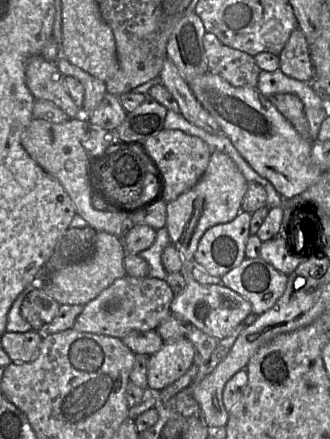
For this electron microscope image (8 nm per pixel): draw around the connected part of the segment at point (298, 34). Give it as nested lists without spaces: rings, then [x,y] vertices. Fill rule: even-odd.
[[[300,27],[294,29],[280,55],[280,70],[288,77],[303,82],[312,82],[314,67],[309,44]]]

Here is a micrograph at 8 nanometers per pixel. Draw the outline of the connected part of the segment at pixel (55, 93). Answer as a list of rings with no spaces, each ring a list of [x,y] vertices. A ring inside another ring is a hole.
[[[41,54],[31,56],[26,63],[26,84],[35,100],[53,102],[70,118],[79,116],[79,108],[70,97],[64,83],[65,75],[57,63],[49,63]]]

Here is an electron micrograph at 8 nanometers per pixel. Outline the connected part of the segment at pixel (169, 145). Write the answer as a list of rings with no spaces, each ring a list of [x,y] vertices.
[[[163,129],[144,141],[144,147],[159,166],[165,180],[164,201],[176,200],[180,195],[193,188],[204,175],[211,158],[209,145],[197,136],[182,130]]]

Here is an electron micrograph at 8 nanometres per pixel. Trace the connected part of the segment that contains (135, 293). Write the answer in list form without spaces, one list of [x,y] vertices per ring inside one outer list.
[[[125,275],[84,305],[83,311],[74,322],[73,329],[119,339],[133,331],[156,330],[160,323],[171,315],[170,306],[174,298],[175,294],[165,280]]]

